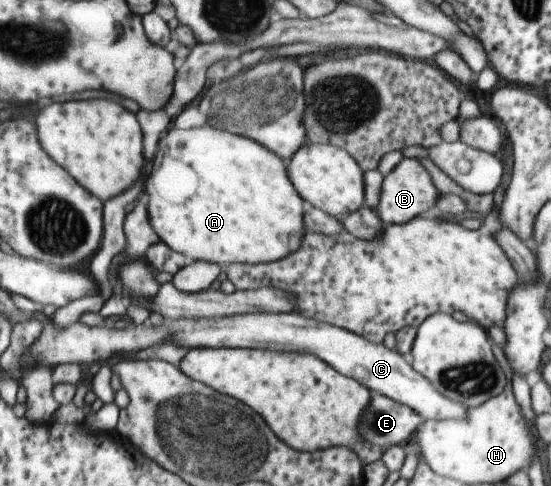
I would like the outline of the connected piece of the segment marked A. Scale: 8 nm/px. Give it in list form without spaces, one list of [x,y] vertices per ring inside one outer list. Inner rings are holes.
[[[209,123],[202,127],[191,128],[181,132],[179,129],[169,128],[167,133],[157,144],[157,152],[155,158],[152,158],[152,169],[149,176],[146,176],[145,192],[143,198],[147,204],[147,218],[151,228],[157,234],[159,240],[168,245],[175,252],[182,253],[187,258],[188,262],[210,262],[217,264],[217,266],[226,267],[228,264],[265,264],[275,263],[278,260],[286,259],[287,256],[297,252],[302,247],[303,239],[306,238],[306,229],[303,226],[303,214],[307,204],[303,198],[299,196],[298,190],[294,188],[294,184],[290,180],[286,162],[278,156],[277,153],[271,152],[270,149],[265,148],[259,144],[258,141],[231,133],[225,129],[214,128]]]

